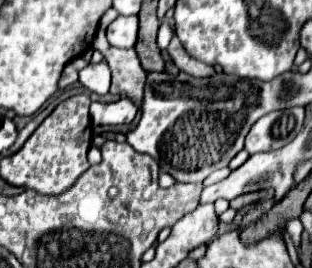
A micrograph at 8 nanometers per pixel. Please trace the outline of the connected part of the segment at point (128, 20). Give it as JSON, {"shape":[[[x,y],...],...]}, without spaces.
{"shape":[[[118,16],[106,28],[106,38],[112,46],[132,48],[136,44],[138,34],[138,16]]]}

